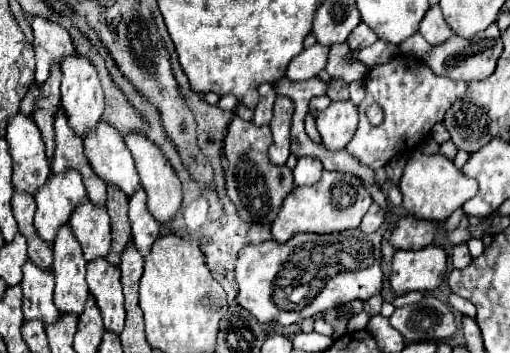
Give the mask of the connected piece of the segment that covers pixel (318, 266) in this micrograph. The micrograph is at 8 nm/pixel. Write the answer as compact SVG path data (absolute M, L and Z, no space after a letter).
M386 225L376 233L364 235L360 229L348 229L340 233L316 235L316 233L296 233L288 243L264 241L260 245L246 245L240 249L238 265L236 265L236 281L238 281L238 305L254 315L260 323L274 321L280 325L292 325L306 317L316 315L318 311L326 311L332 307L302 307L298 309L286 297L292 289L302 283L310 283L312 279L320 279L322 285L334 283L332 279L340 277L334 283L334 291L340 289L340 305L350 303L354 299L366 301L374 293L382 289L382 269L380 269L380 241L386 231Z

